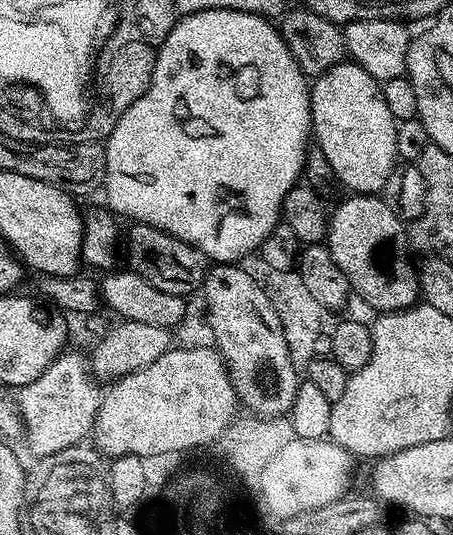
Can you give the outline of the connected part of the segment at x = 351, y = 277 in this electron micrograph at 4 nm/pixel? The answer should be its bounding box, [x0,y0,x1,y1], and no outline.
[327,194,421,313]

